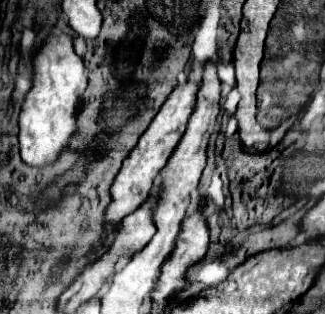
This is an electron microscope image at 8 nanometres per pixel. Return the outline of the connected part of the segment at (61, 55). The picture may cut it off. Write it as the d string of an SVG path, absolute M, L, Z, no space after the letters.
M66 33L48 35L42 47L32 55L32 87L24 97L18 119L18 141L24 163L42 167L56 161L62 147L76 131L76 107L82 93L86 91L86 85L86 67L82 57L74 51L72 37Z

